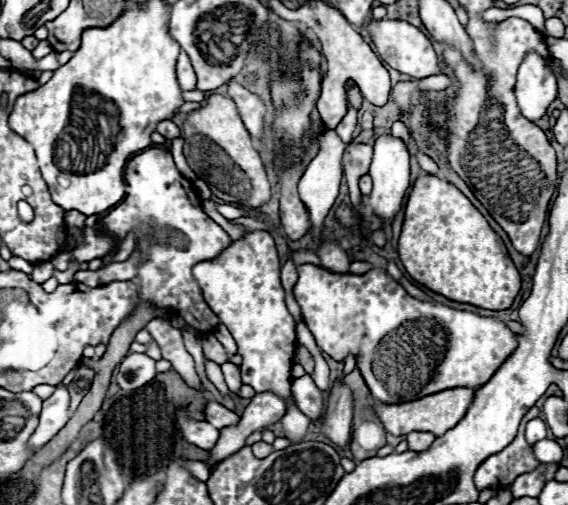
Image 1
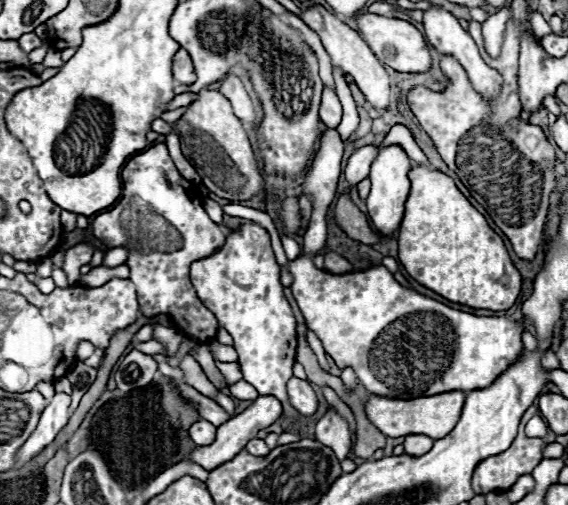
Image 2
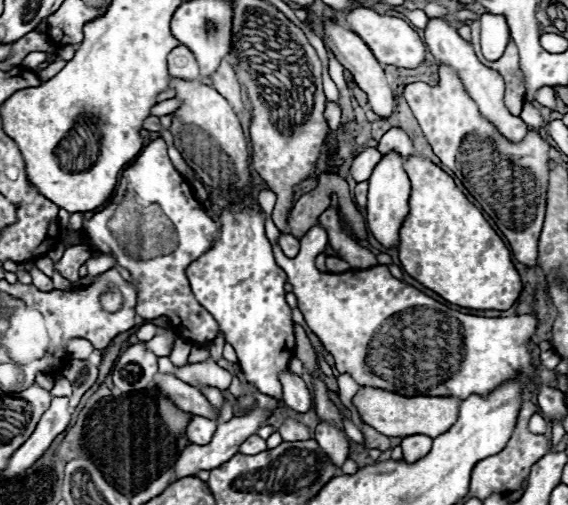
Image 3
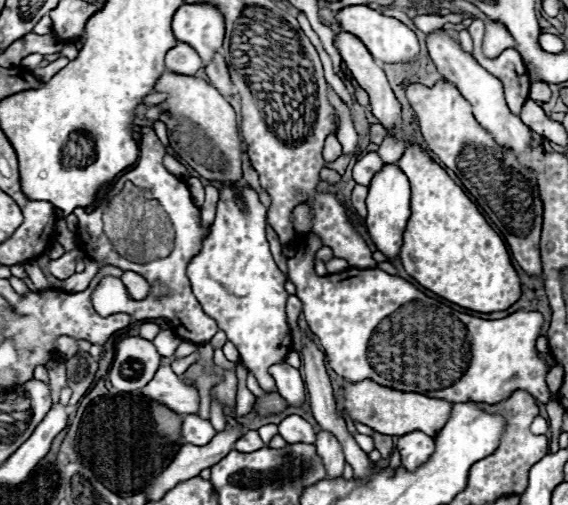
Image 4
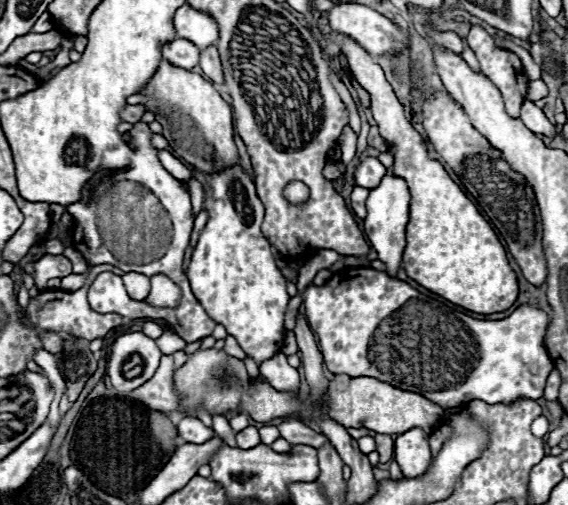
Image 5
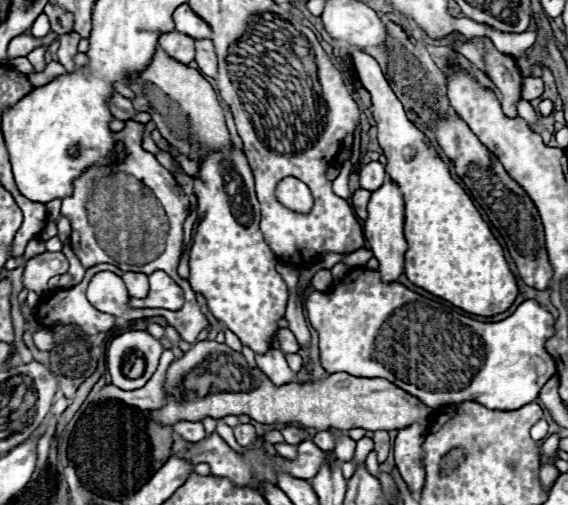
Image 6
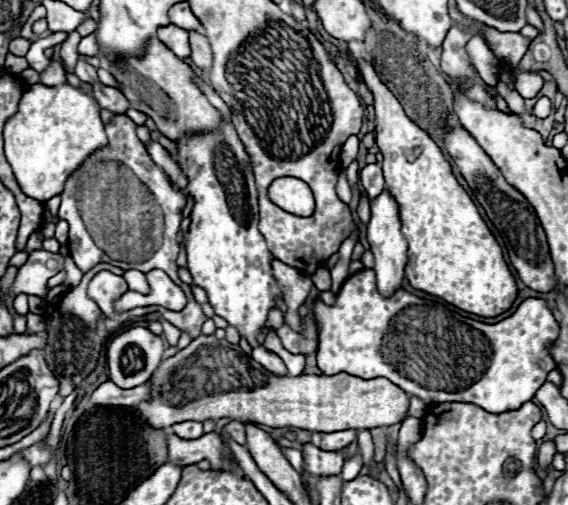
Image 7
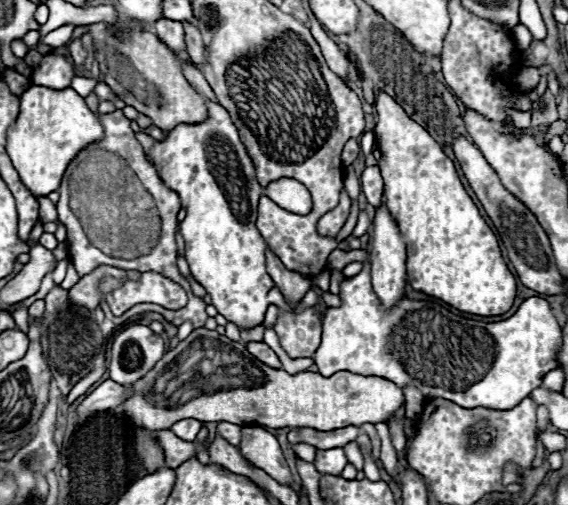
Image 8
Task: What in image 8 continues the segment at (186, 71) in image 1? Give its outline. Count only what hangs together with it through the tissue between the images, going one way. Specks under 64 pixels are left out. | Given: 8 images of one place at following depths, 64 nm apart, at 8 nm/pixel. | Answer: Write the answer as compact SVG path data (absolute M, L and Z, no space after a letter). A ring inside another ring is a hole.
M158 20L154 24L156 28L156 34L160 36L160 40L164 44L168 44L174 52L184 52L184 30L182 30L182 24L180 22L174 22L174 20Z

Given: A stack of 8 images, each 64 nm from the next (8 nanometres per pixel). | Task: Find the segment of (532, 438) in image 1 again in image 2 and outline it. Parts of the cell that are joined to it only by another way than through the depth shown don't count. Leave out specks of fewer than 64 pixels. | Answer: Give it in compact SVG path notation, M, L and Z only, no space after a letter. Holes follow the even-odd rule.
M534 416L534 418L526 424L526 434L528 434L530 438L544 438L546 432L548 432L548 426L546 426L546 422L544 422L540 416Z

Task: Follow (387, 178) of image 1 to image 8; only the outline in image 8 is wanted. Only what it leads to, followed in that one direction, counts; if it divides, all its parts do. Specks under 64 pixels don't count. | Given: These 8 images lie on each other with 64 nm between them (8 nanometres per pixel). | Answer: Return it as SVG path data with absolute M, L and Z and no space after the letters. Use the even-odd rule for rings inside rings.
M382 204L376 210L376 218L372 224L372 240L374 240L374 248L370 254L372 288L374 288L382 308L392 308L406 296L406 292L404 292L404 286L406 286L406 244L398 232L398 226L394 224L386 204Z

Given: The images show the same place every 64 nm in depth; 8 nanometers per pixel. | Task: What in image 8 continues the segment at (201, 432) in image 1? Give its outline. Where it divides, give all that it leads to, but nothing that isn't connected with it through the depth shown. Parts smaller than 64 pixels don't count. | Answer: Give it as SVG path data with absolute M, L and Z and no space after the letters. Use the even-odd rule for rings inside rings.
M186 418L186 420L176 422L170 430L172 430L178 438L182 438L182 440L186 440L186 442L192 442L192 440L196 438L196 434L198 434L200 428L202 428L202 422L194 420L194 418Z

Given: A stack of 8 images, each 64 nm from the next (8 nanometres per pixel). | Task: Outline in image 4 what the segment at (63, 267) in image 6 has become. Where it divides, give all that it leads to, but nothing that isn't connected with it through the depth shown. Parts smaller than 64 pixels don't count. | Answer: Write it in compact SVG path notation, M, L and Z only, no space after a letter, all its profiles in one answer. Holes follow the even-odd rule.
M74 248L74 250L70 250L70 252L66 252L64 256L60 256L60 258L56 258L56 260L48 260L48 264L42 268L42 272L44 272L44 276L54 276L54 278L60 278L60 280L64 280L64 278L70 278L72 274L74 274L74 268L76 268L76 258L84 258L86 254L80 250L80 248Z

